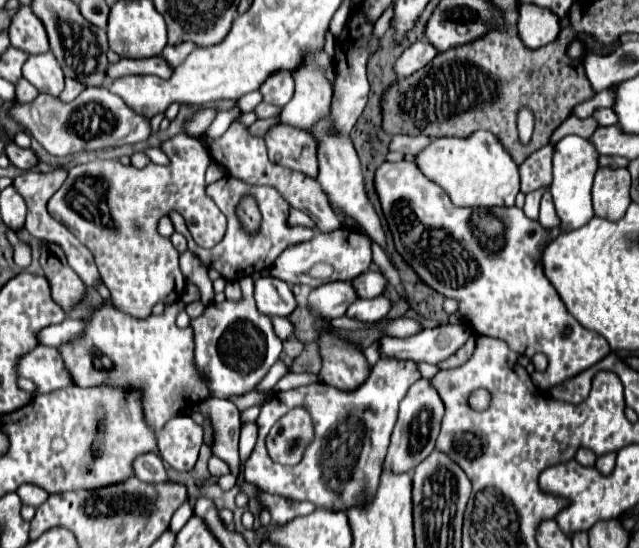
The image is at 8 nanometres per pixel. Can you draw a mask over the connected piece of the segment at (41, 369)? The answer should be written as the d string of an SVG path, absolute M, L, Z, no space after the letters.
M38 346L30 350L30 354L22 356L22 360L18 362L18 376L28 378L36 384L34 396L48 394L56 388L72 384L70 378L66 376L64 364L56 348L48 348L48 346Z

